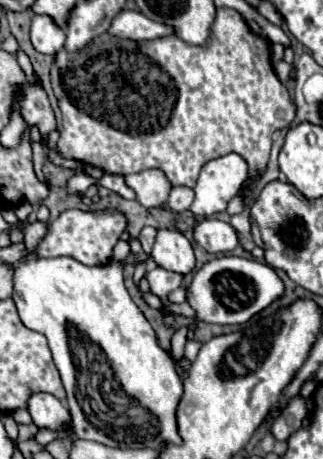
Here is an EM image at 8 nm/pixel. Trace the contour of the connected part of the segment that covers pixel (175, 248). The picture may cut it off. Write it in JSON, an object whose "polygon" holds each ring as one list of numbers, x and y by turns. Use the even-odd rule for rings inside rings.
{"polygon":[[168,229,158,231,150,257,156,261,158,267,180,275,188,275,196,267,192,245,178,231,168,231]]}

